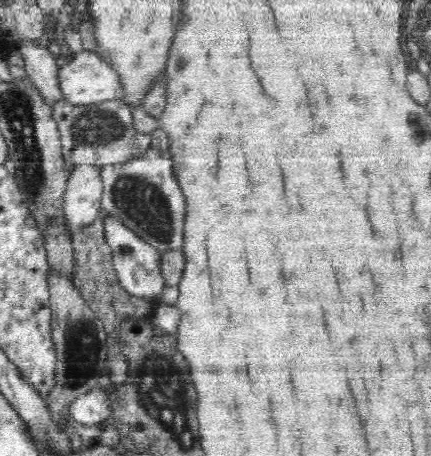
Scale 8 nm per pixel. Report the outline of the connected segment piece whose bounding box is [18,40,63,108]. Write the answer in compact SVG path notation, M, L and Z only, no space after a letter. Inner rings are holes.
M20 40L18 52L23 56L27 76L53 108L53 104L63 97L58 83L61 62L57 59L56 50L42 50L34 40Z

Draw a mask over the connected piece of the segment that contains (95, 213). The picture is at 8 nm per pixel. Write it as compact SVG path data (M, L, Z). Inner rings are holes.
M88 163L75 165L69 174L63 211L66 213L66 224L70 225L70 233L74 236L78 229L92 224L103 215L101 175L101 167Z

